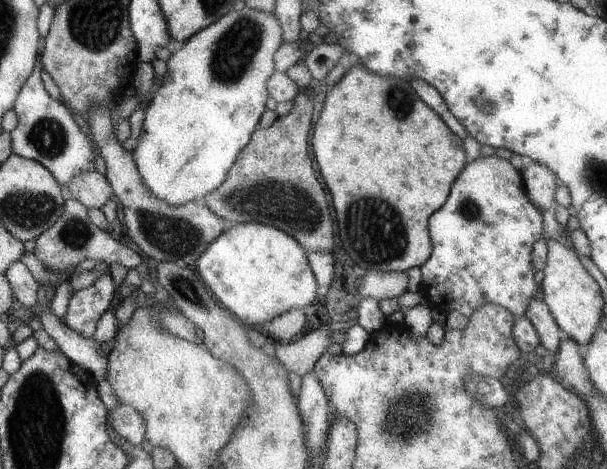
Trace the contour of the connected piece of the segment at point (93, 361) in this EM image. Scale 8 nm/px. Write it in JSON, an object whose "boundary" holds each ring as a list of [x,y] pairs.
{"boundary":[[[52,310],[39,315],[42,328],[55,340],[61,352],[75,365],[79,365],[83,372],[94,376],[99,382],[106,379],[107,356],[99,356],[100,342],[93,337],[77,334],[70,326],[59,320]]]}

